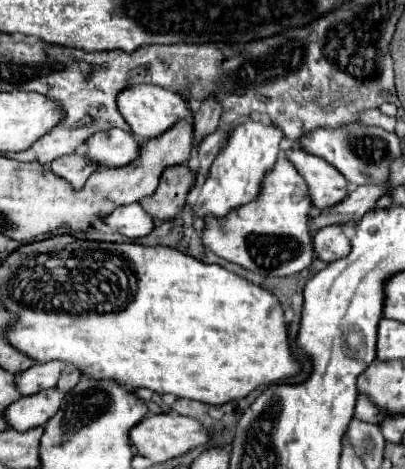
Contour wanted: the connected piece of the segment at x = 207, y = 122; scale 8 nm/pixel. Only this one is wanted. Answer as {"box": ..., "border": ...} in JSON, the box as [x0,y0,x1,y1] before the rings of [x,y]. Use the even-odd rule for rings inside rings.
{"box":[194,97,222,145],"border":[[[208,97],[198,105],[198,111],[194,113],[194,135],[196,135],[196,145],[202,137],[210,135],[218,127],[218,119],[222,115],[222,107],[214,97]]]}

